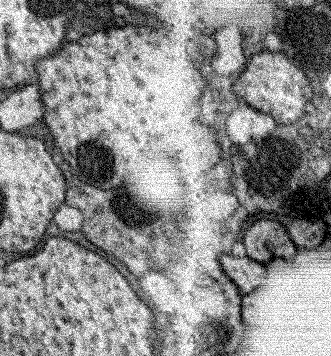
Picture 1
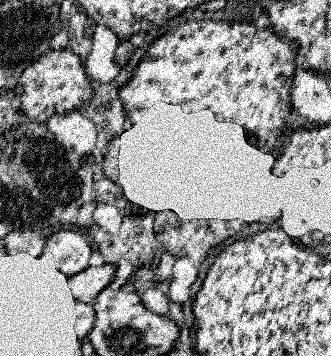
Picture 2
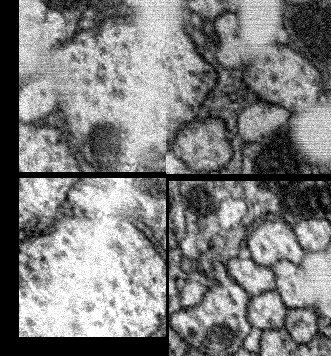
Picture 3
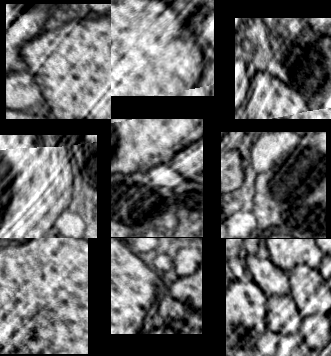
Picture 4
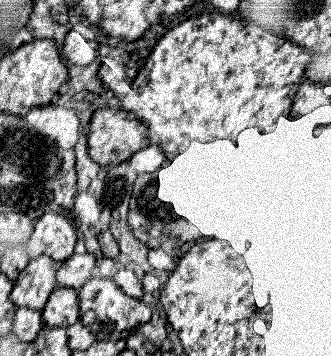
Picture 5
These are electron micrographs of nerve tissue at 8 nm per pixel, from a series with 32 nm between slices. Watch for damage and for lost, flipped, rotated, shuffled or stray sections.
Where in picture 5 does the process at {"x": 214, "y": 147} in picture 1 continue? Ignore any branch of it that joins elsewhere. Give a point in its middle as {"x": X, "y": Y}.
{"x": 113, "y": 136}

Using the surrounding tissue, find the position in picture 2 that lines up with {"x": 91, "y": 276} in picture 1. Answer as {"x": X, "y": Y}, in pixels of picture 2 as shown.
{"x": 241, "y": 268}

